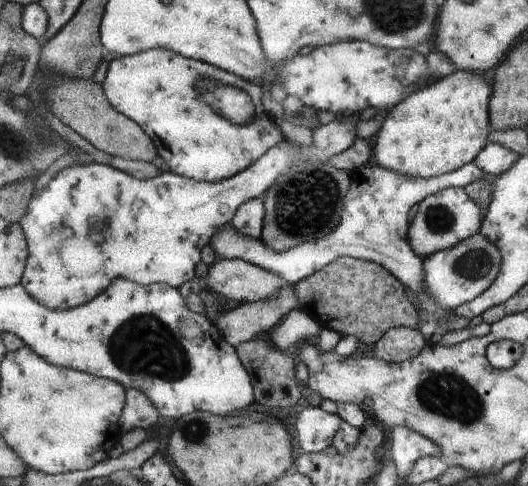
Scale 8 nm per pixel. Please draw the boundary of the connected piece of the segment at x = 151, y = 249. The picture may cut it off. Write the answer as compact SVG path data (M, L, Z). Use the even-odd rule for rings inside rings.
M284 139L281 144L274 146L261 160L258 160L257 164L250 166L248 170L244 170L244 172L234 176L234 178L226 178L226 180L220 180L220 182L201 182L196 180L196 178L178 175L172 171L162 173L151 180L139 180L134 176L130 176L130 174L126 174L126 172L120 172L120 170L113 168L111 165L96 164L94 162L91 164L86 162L85 165L80 164L63 169L56 178L49 182L46 188L34 192L34 197L30 200L26 216L20 220L30 246L30 259L25 271L23 284L36 300L40 300L42 304L46 304L48 308L54 308L54 310L70 310L70 308L77 308L78 306L93 302L95 299L98 299L100 294L104 294L112 286L116 278L128 278L128 280L134 280L134 282L138 282L142 286L167 283L179 289L182 284L193 282L197 278L196 270L198 270L198 264L202 262L202 250L206 246L212 245L212 238L220 232L220 228L224 228L224 226L228 226L230 222L233 222L238 215L238 210L246 202L265 197L268 190L278 182L278 178L298 160L298 150L303 150L303 157L307 153L307 147L303 147L298 142Z

